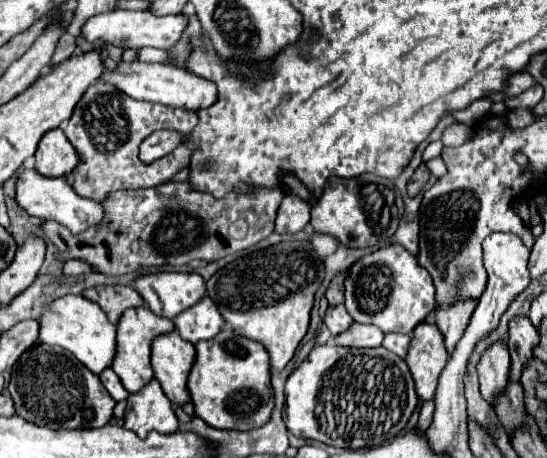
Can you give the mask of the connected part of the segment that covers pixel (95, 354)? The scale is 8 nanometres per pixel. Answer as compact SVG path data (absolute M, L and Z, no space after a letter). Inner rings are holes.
M63 296L53 300L51 304L43 306L43 314L39 318L39 340L45 344L59 344L61 348L73 352L73 356L83 362L93 374L99 374L103 368L111 366L111 360L115 356L115 324L111 324L107 320L107 316L103 314L103 310L99 308L99 304L83 298L83 296Z

